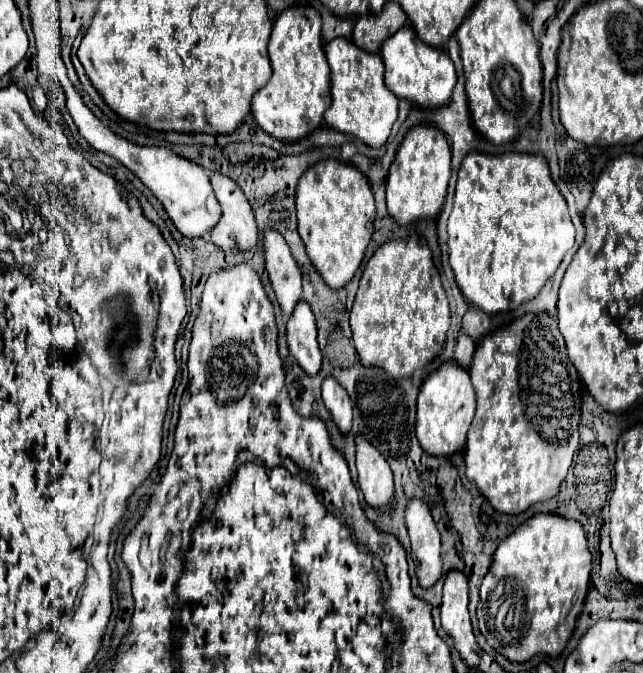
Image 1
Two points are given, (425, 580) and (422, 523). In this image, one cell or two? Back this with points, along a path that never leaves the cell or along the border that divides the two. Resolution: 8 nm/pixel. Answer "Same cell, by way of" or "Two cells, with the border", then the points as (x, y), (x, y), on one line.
Same cell, by way of (429, 553)

